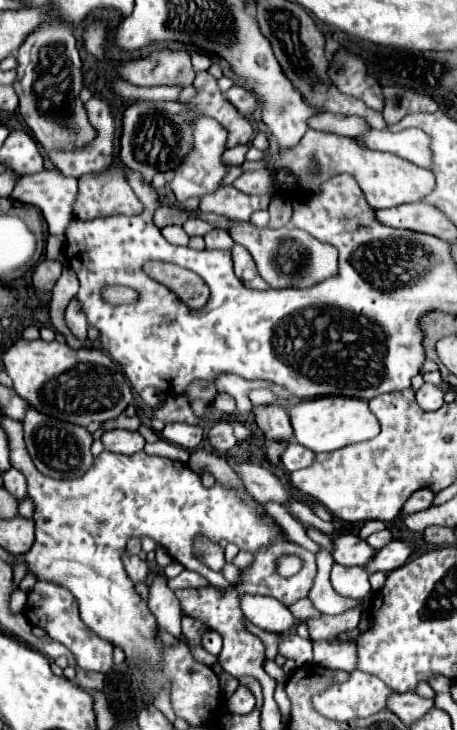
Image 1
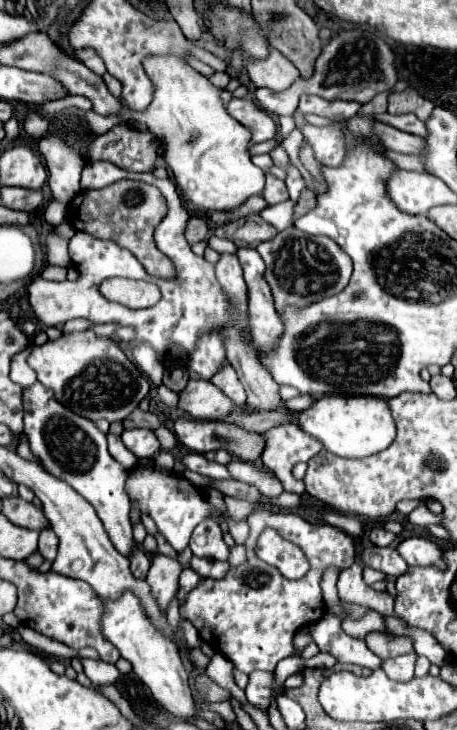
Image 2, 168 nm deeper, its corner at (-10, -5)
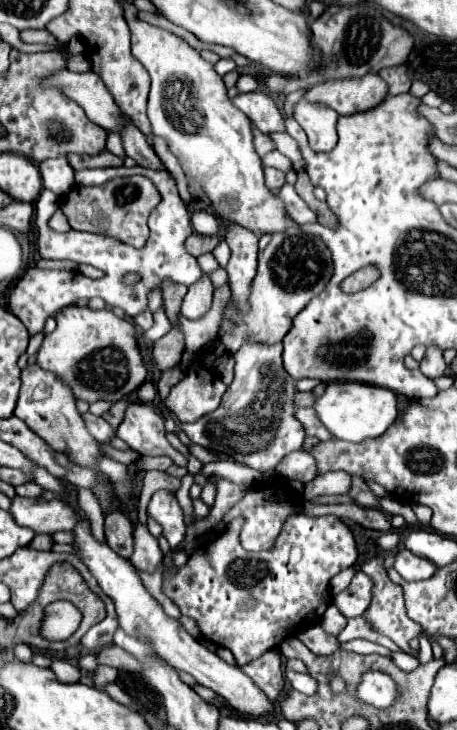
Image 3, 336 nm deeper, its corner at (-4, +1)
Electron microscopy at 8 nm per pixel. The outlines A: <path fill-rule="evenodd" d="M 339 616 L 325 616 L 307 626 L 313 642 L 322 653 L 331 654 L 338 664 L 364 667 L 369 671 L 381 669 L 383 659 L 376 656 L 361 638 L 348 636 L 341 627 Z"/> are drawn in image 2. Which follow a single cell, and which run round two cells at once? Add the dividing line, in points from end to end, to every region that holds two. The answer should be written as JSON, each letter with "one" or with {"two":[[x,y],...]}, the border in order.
{"A":"one"}

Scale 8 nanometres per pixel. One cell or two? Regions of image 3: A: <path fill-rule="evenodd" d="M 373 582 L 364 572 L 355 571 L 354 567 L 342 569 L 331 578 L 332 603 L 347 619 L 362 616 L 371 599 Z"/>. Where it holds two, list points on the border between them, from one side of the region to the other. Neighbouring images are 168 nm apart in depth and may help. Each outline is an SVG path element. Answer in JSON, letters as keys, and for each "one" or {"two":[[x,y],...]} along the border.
{"A":{"two":[[356,571],[349,584],[332,596]]}}

